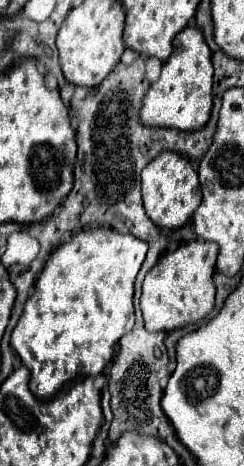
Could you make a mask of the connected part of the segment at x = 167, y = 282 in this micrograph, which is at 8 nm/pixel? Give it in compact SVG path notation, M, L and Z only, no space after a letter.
M191 240L159 258L157 266L153 266L153 270L149 270L149 274L145 276L141 294L141 310L145 318L145 328L149 332L171 332L175 328L195 324L211 312L215 304L213 272L217 254L217 244Z

